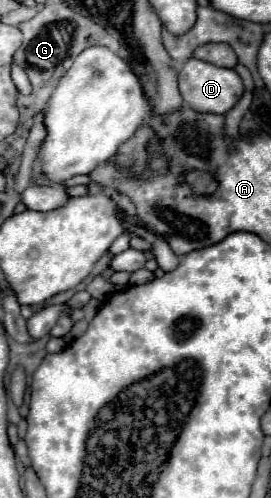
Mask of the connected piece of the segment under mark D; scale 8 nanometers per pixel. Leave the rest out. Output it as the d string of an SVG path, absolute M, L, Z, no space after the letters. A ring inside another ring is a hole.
M191 58L179 72L179 92L183 96L183 102L191 106L197 112L213 112L213 114L225 114L229 112L237 100L243 94L243 82L241 76L231 68L219 68L211 66L203 60Z

